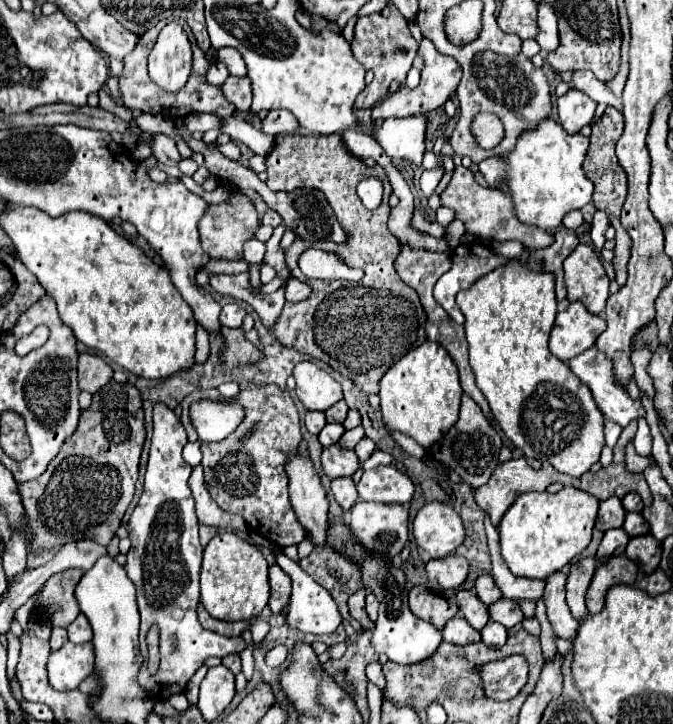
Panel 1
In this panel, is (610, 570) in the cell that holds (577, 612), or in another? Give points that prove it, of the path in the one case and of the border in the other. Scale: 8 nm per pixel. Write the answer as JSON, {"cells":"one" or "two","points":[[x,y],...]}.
{"cells":"two","points":[[590,614],[586,606],[586,594],[587,589],[589,589],[591,579],[593,578],[593,575],[595,574],[596,568],[598,567],[599,563]]}

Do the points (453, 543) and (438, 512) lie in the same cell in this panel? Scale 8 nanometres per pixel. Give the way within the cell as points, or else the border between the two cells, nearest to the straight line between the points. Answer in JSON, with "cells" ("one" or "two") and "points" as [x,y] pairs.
{"cells":"one","points":[[441,533]]}

